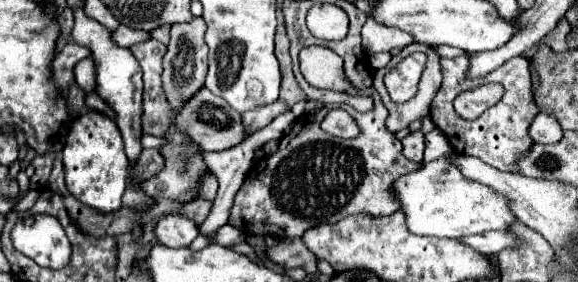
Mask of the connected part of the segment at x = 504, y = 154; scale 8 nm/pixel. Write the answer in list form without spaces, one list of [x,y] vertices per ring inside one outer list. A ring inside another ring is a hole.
[[[467,54],[451,60],[441,60],[441,68],[443,68],[443,84],[431,102],[431,120],[435,122],[435,126],[449,138],[457,154],[477,156],[501,172],[517,172],[519,170],[517,160],[525,156],[533,146],[533,138],[529,136],[529,126],[539,112],[531,94],[531,72],[529,72],[527,58],[523,56],[511,58],[497,70],[489,72],[487,76],[473,78],[473,80],[467,78],[467,70],[469,70]],[[467,82],[499,82],[503,84],[505,94],[501,102],[485,110],[477,120],[463,120],[453,108],[453,98],[459,92],[467,90]]]

